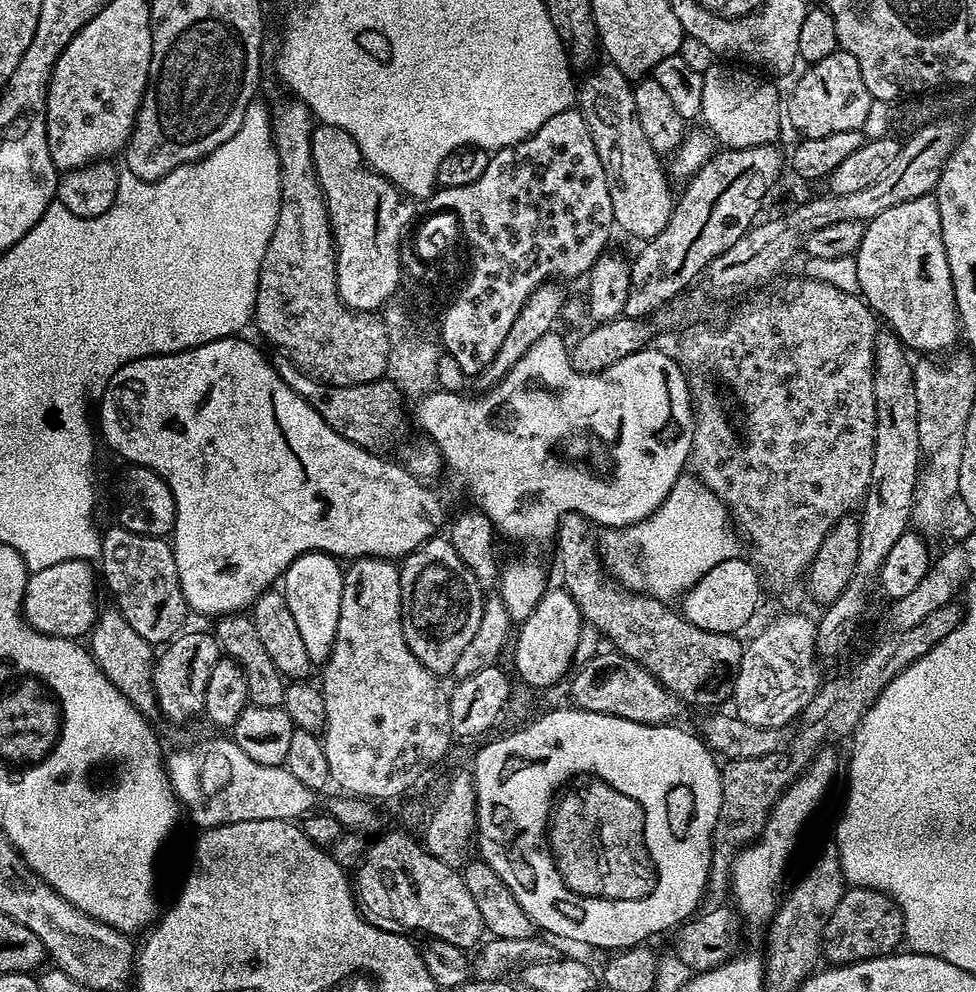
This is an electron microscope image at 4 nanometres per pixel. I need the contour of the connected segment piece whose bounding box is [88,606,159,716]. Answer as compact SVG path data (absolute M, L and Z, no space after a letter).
M115 606L104 607L99 611L96 624L88 635L88 648L103 673L111 680L111 684L119 690L137 710L145 716L151 715L159 704L156 687L153 685L155 668L155 647L146 642Z

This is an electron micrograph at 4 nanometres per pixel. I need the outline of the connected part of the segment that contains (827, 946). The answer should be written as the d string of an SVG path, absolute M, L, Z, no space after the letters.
M849 887L838 906L834 906L834 914L828 916L820 946L823 959L825 956L829 965L839 966L895 953L901 947L903 937L904 919L891 896L873 888Z

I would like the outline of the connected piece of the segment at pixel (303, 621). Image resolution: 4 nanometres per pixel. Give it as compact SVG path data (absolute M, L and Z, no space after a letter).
M307 552L300 556L284 571L282 591L286 605L294 616L295 625L302 634L303 645L313 665L323 666L328 663L334 638L338 634L338 614L342 606L342 586L345 569L340 568L341 561L326 552Z

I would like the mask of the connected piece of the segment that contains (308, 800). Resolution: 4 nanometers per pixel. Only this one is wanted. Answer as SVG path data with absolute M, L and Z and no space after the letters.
M231 738L225 740L204 740L201 744L194 744L190 748L180 748L172 757L167 757L166 771L168 782L172 786L172 793L176 795L179 807L188 811L188 816L197 824L197 829L207 830L217 828L223 824L234 822L258 822L259 820L287 820L299 821L309 815L317 807L317 793L311 788L302 786L294 774L286 767L262 766L246 754L236 741Z

